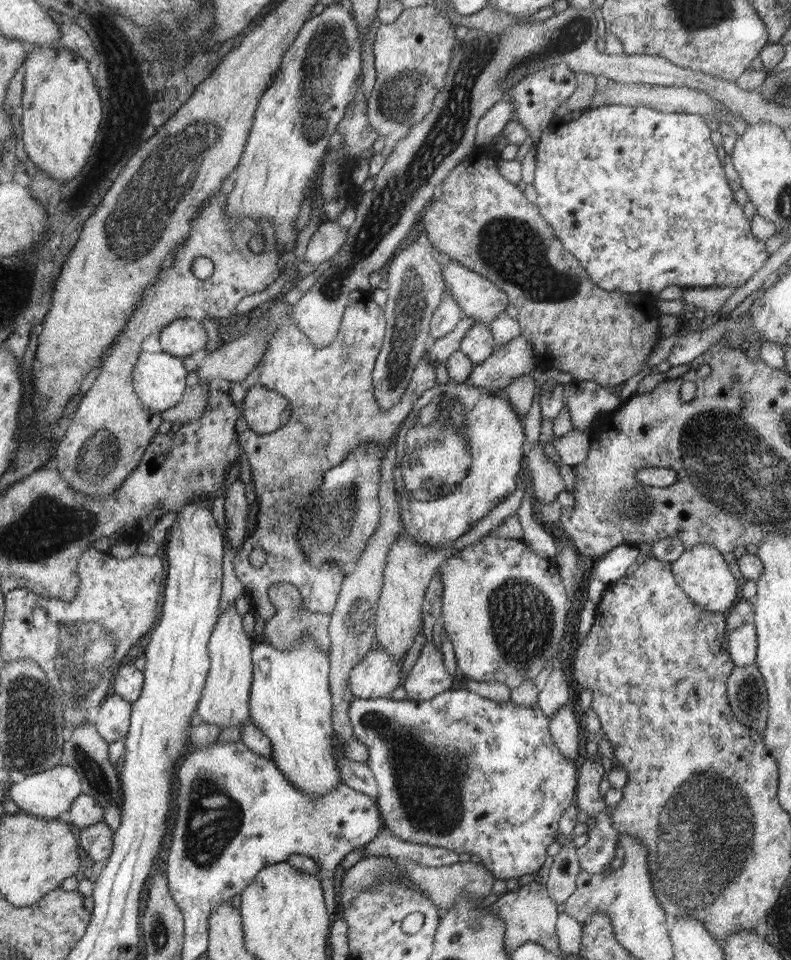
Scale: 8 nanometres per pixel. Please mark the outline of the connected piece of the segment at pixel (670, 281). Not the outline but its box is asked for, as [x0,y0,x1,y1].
[533,106,768,295]

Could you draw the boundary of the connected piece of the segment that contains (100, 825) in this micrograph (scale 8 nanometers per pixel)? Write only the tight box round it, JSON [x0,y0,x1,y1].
[80,822,112,862]

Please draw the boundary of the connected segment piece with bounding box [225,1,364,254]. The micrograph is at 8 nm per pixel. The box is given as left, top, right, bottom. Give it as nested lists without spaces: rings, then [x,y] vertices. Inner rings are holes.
[[[341,1],[338,4],[327,6],[322,13],[305,23],[305,26],[300,30],[300,34],[289,46],[289,50],[285,52],[285,56],[281,62],[281,68],[277,72],[276,78],[273,79],[273,83],[261,97],[260,106],[257,107],[256,116],[253,120],[253,128],[249,132],[248,142],[245,144],[245,152],[237,164],[237,176],[234,187],[231,192],[225,194],[228,196],[228,213],[233,220],[246,218],[247,216],[252,216],[254,219],[262,216],[267,217],[270,226],[272,226],[274,232],[276,232],[277,248],[281,248],[282,254],[292,252],[294,246],[296,246],[296,238],[298,238],[300,230],[295,227],[295,220],[297,216],[301,214],[301,204],[304,202],[305,194],[307,193],[306,186],[308,186],[308,182],[312,180],[312,176],[316,174],[316,168],[320,166],[320,158],[326,154],[326,146],[328,146],[328,142],[330,142],[330,134],[337,132],[338,123],[344,118],[348,106],[357,98],[357,94],[363,85],[362,71],[364,68],[360,68],[360,66],[364,66],[364,63],[360,62],[360,46],[363,46],[363,44],[360,42],[360,32],[358,32],[358,29],[359,26],[356,17],[353,16],[352,6],[347,3],[347,1]]]

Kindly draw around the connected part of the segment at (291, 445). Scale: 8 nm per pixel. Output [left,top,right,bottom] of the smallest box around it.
[229,290,437,620]

